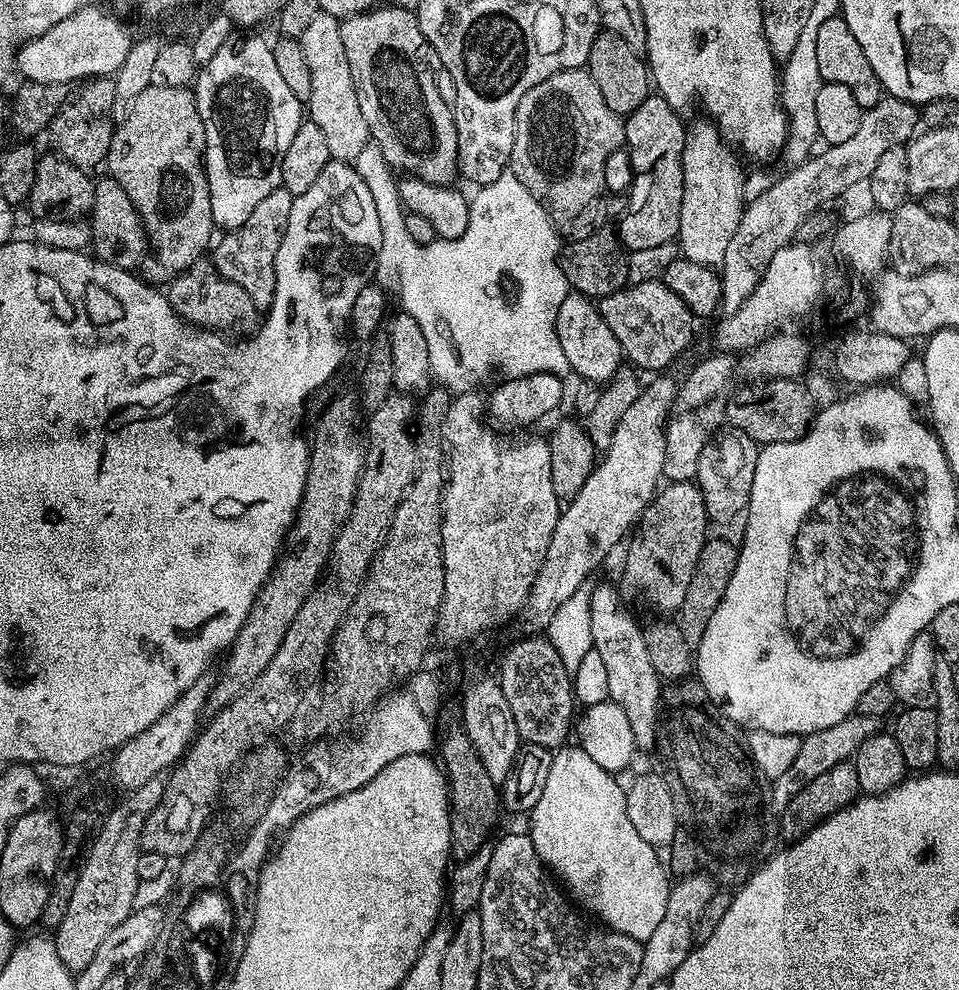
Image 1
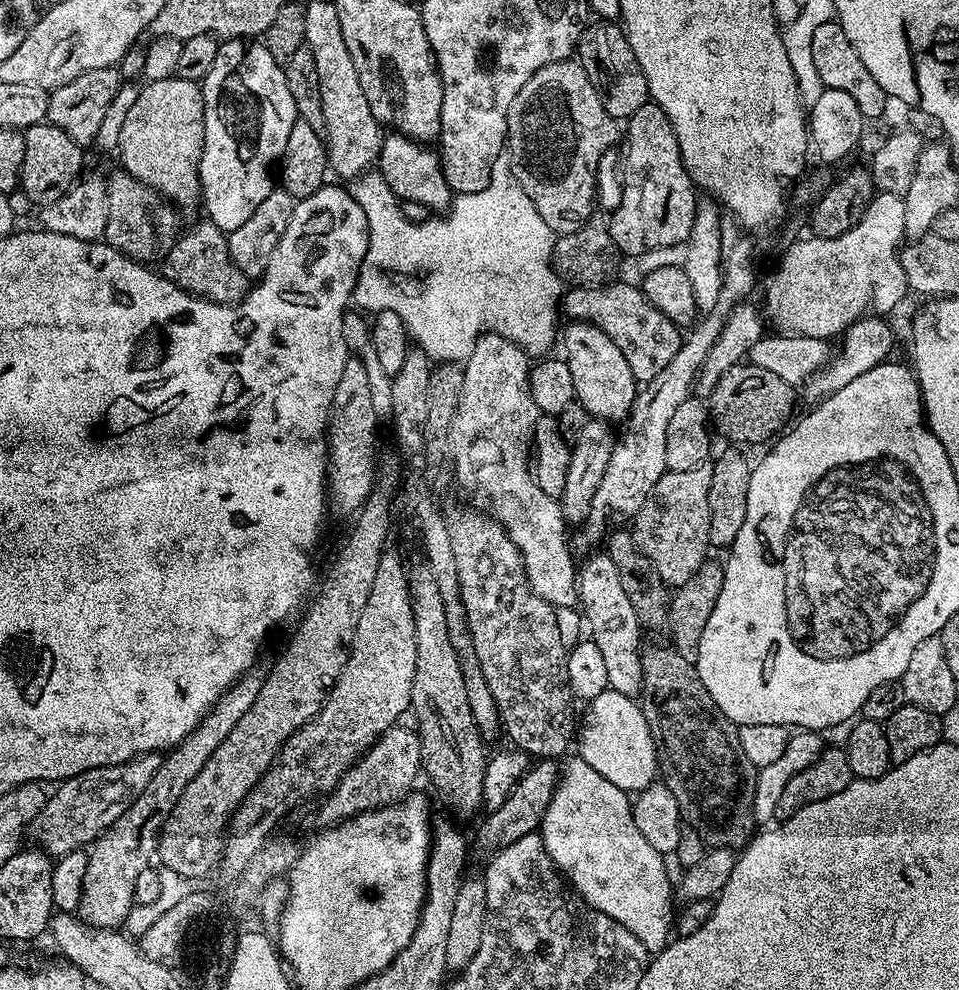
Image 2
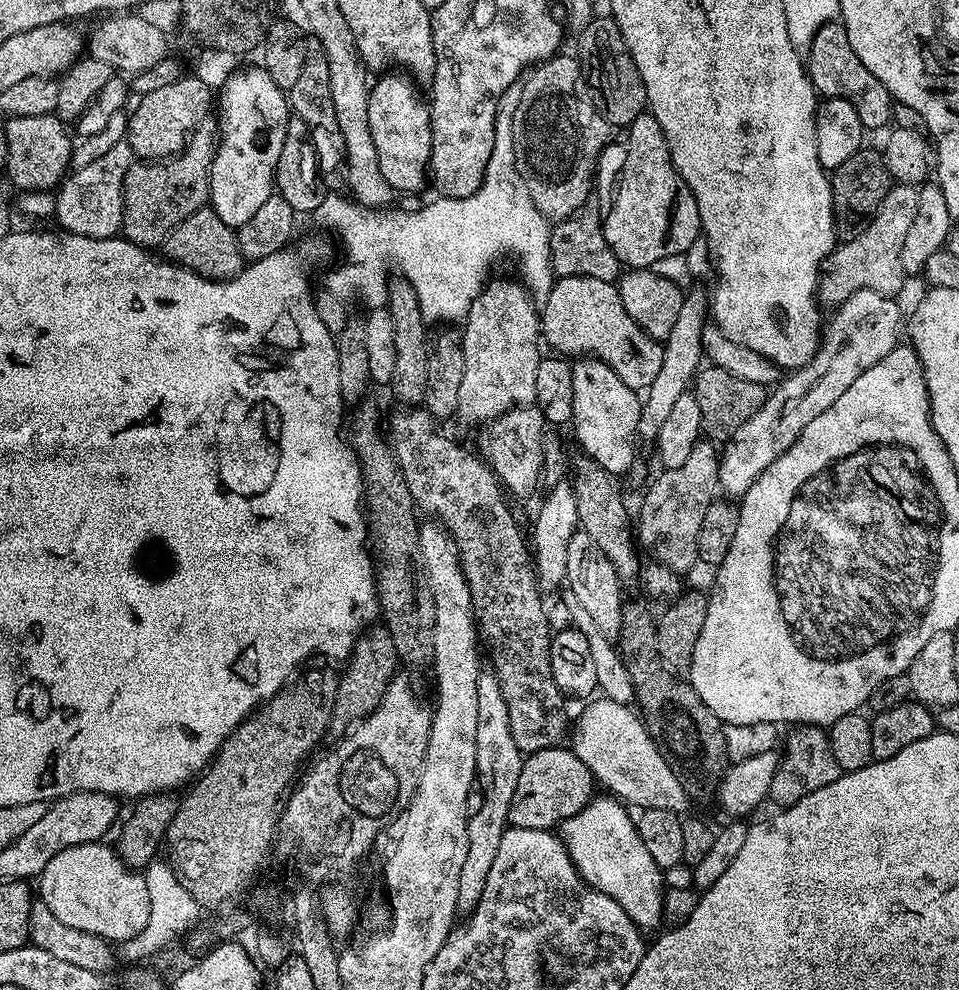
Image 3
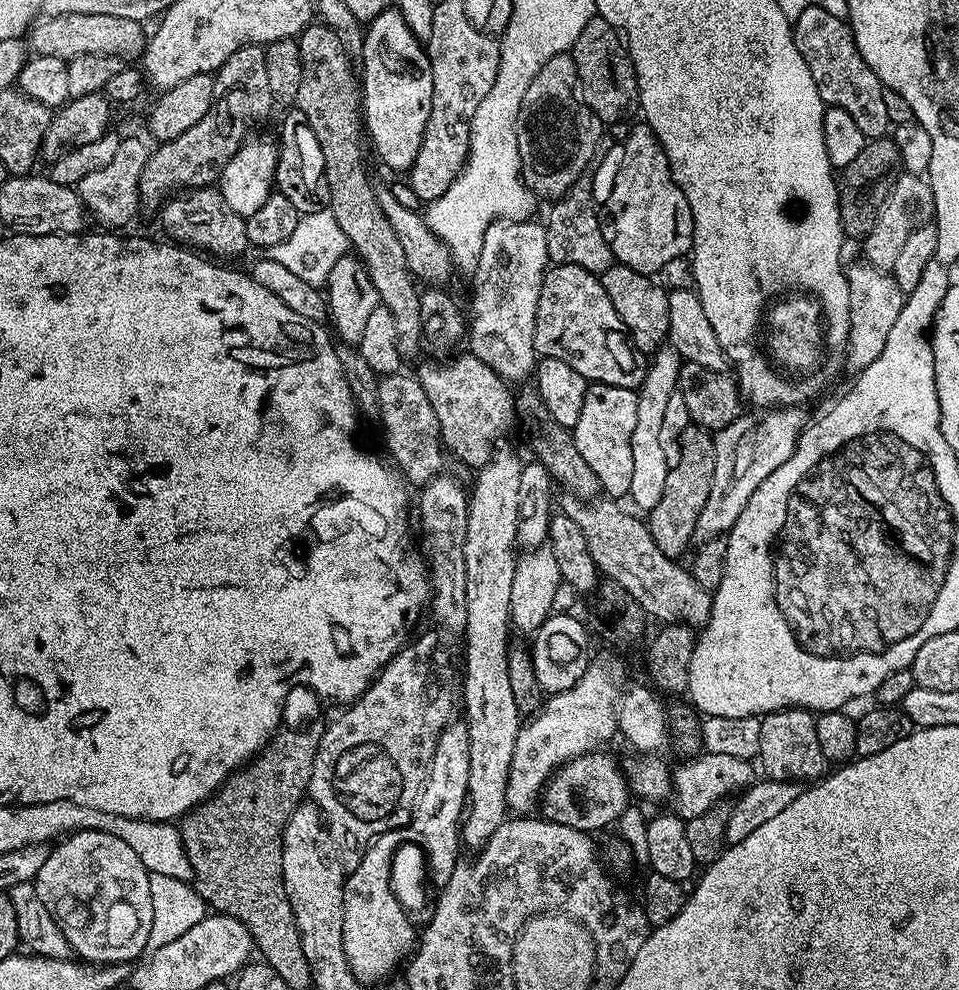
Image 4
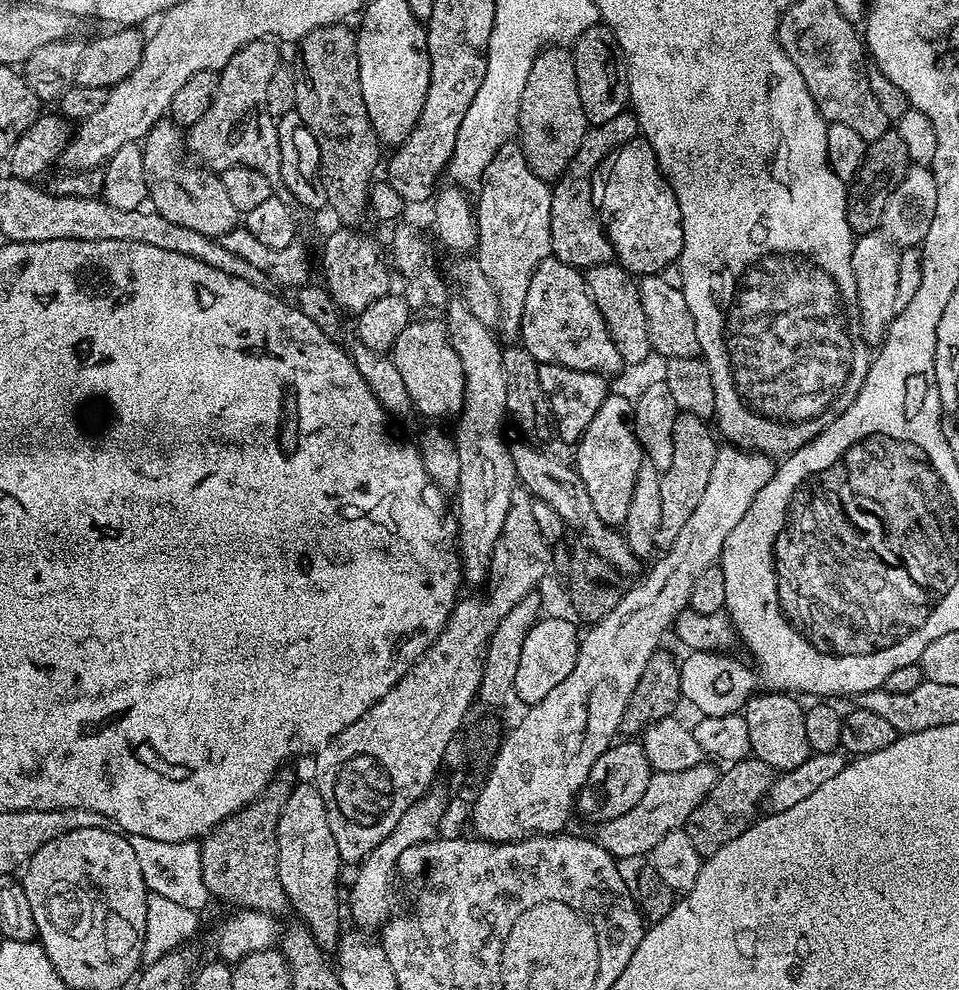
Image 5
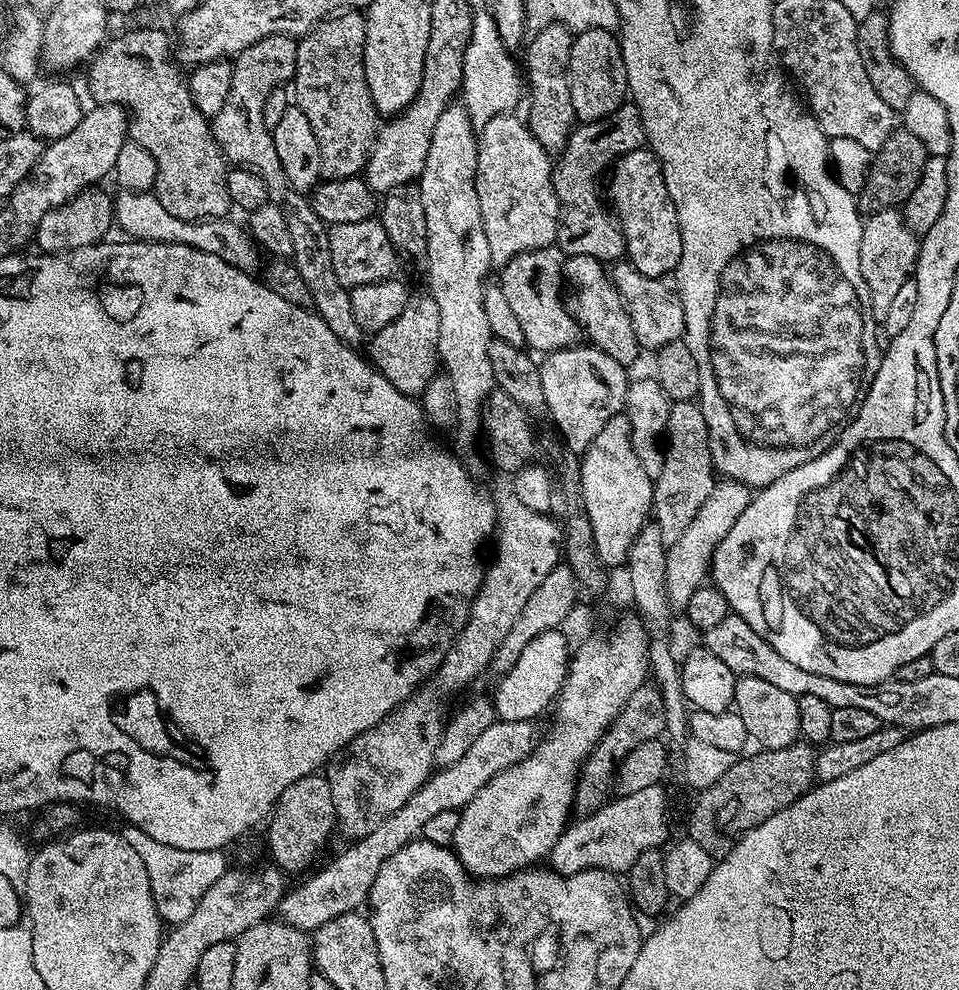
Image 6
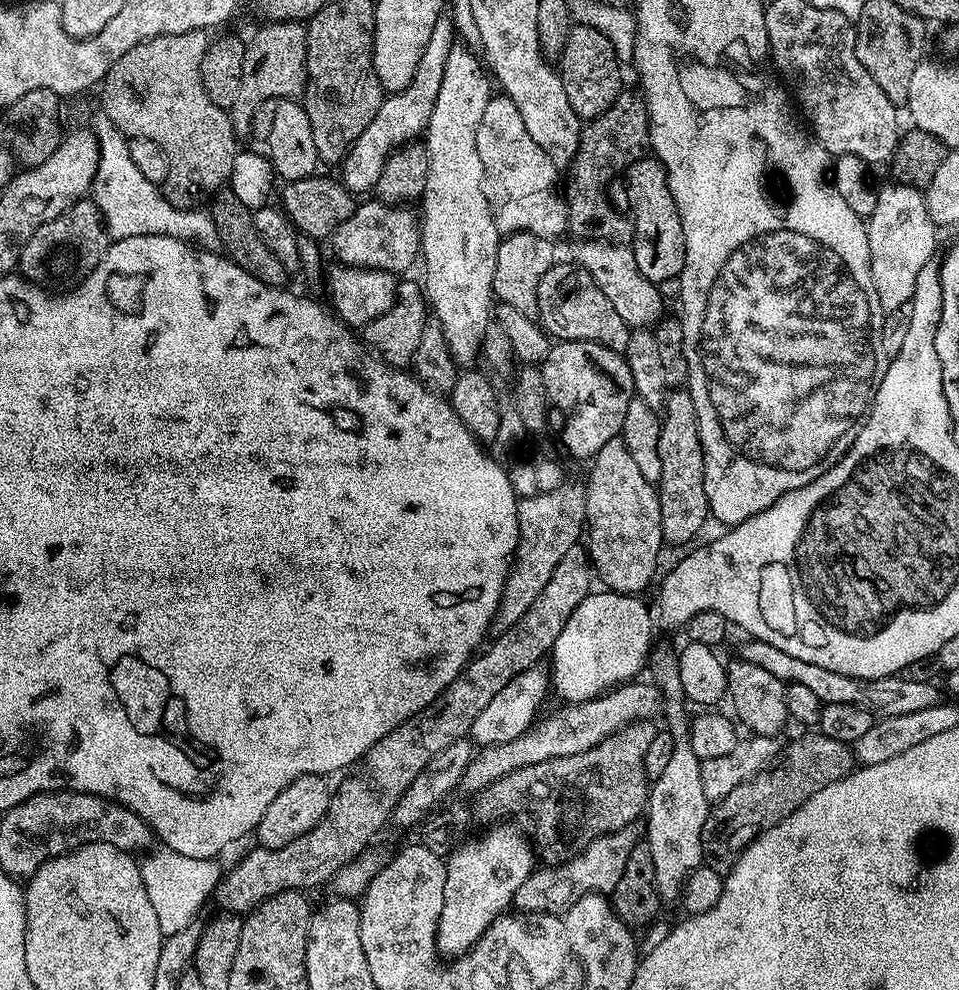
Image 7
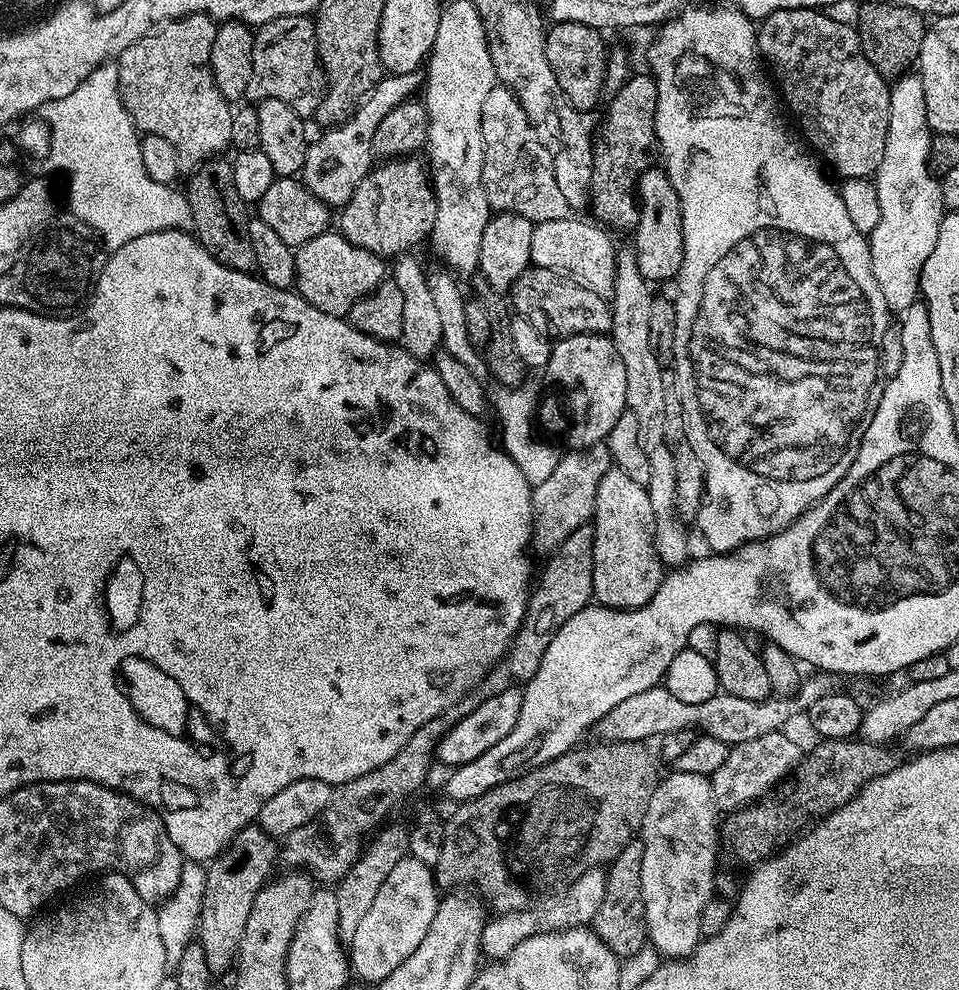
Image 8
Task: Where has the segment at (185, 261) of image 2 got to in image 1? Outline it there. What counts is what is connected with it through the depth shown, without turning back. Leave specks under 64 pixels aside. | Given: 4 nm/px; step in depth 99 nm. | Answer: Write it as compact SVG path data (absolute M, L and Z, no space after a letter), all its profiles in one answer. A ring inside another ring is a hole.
M211 259L195 260L185 272L178 273L167 285L166 295L170 306L183 320L189 320L200 328L211 328L221 334L228 334L231 328L252 330L257 327L258 310L250 294L246 294L238 282L224 280Z

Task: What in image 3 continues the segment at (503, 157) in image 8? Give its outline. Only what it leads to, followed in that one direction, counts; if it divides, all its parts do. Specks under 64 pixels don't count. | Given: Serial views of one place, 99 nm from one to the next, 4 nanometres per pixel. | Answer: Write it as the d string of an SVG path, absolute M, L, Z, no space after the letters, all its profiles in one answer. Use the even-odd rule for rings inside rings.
M489 279L463 321L465 369L455 415L468 424L483 425L512 408L537 403L538 366L542 359L540 312L537 301L532 301L533 293L516 280Z

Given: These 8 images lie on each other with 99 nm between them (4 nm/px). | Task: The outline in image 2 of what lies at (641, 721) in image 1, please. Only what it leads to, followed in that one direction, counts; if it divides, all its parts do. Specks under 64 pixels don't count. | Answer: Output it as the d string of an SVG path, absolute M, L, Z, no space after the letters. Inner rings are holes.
M593 551L578 568L576 577L576 595L578 608L582 613L583 623L590 631L590 638L598 646L602 659L606 661L606 674L608 675L609 689L619 694L639 697L642 686L642 662L640 650L642 639L642 625L638 614L634 614L634 606L630 606L630 598L626 589L618 578L618 566L610 562L607 551Z

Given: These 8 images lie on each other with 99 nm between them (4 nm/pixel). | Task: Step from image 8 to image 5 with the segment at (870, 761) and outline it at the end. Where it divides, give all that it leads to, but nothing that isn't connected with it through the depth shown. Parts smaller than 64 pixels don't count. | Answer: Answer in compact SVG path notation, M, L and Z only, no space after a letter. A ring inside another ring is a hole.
M755 758L727 765L717 775L706 798L702 798L702 802L688 819L686 830L690 834L690 842L694 842L694 850L698 850L702 858L707 858L722 850L726 842L738 838L738 834L746 831L757 819L756 811L761 811L762 798L770 790L773 779L772 768L766 766L766 762Z

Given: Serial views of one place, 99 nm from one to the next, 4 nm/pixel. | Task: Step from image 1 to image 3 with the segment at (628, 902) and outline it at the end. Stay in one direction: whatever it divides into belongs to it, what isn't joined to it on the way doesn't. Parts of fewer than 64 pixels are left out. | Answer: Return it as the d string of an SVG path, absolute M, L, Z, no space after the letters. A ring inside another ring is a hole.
M597 795L578 814L560 823L558 835L580 877L594 890L614 898L630 914L641 933L655 933L664 924L665 873L650 858L632 812L615 795L603 795Z

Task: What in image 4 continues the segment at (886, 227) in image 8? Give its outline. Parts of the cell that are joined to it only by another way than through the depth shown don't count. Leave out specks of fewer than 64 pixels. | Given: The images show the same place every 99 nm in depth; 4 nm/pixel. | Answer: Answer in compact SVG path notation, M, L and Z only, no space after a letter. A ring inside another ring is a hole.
M859 262L848 264L846 275L850 290L850 320L848 334L848 355L846 357L847 371L859 374L878 354L882 354L882 346L886 346L886 338L898 318L904 305L906 293L900 289L891 271L875 268L873 264Z

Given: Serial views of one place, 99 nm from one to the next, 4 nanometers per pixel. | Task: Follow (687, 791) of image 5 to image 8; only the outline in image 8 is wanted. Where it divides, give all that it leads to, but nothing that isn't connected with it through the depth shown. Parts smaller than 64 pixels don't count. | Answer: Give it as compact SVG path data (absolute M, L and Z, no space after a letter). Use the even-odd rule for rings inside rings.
M603 867L592 868L586 874L563 889L564 892L549 908L532 908L524 906L514 912L496 914L485 923L480 951L489 961L504 959L526 938L537 936L539 932L554 932L565 928L588 926L595 921L598 906L602 906L602 898L606 898L606 872Z

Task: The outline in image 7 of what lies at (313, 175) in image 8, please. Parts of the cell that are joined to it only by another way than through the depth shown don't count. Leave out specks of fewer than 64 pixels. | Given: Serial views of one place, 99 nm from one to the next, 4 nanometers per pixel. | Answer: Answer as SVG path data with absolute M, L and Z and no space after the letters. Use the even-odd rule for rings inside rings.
M442 18L438 22L434 22L434 30L430 30L430 42L426 42L426 50L422 54L422 58L418 58L414 78L410 78L410 82L401 92L385 95L384 101L378 106L378 114L374 114L374 118L370 118L370 126L366 126L366 130L362 130L362 134L358 134L358 138L352 143L348 153L344 155L343 161L338 168L338 171L340 171L338 176L345 188L351 193L371 193L378 182L378 174L382 174L382 166L386 162L388 155L395 148L399 148L400 145L415 141L425 135L430 122L430 114L438 96L438 89L442 86L442 70L446 70L446 58L450 58L450 50L454 46L452 36L454 37L454 24L451 19Z

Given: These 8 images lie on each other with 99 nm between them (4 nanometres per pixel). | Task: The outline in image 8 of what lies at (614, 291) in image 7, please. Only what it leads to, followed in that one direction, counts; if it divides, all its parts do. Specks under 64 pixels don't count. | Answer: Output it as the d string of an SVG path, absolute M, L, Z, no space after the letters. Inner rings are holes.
M569 215L535 225L530 238L532 264L537 268L559 272L570 280L577 280L579 284L586 286L586 290L594 290L594 294L611 297L616 277L617 245L612 244L611 238L608 237L611 235L599 223L591 219L580 219L584 218L573 218Z

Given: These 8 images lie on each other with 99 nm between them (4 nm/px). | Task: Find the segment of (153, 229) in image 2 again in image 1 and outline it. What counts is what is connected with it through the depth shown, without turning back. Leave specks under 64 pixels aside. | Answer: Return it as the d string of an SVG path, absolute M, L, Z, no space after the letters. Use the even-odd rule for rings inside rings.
M111 178L97 179L94 190L94 206L90 213L90 223L92 225L91 251L97 260L110 266L136 270L145 263L150 252L150 241L148 231L144 229L142 218L130 202L130 194L118 186L118 182Z

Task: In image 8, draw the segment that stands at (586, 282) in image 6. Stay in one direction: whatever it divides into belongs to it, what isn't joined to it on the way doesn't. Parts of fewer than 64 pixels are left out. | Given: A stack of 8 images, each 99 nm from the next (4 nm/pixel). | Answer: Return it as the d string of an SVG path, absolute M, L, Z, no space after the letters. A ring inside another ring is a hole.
M533 267L520 275L510 289L510 304L531 324L540 324L541 321L545 325L548 323L552 327L551 335L556 338L578 334L608 334L612 330L612 306L605 297L594 294L594 290L586 290L586 286L577 280L570 280L559 272L545 268Z

